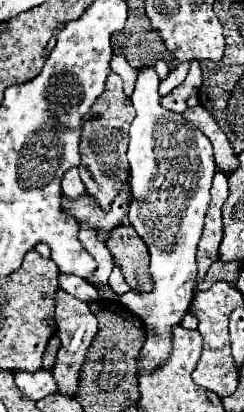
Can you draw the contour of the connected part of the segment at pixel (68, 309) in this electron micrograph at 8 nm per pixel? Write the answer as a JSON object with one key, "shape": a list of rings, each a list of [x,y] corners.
{"shape":[[[59,290],[57,292],[57,312],[55,312],[55,320],[57,320],[57,334],[61,338],[61,348],[57,354],[57,364],[51,368],[57,384],[59,384],[59,392],[73,396],[77,392],[77,384],[79,384],[79,372],[85,360],[85,354],[91,346],[93,336],[97,334],[97,318],[91,314],[87,302],[81,302],[73,296],[69,296],[67,292]]]}

